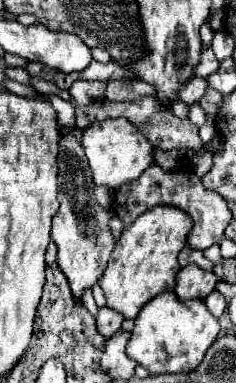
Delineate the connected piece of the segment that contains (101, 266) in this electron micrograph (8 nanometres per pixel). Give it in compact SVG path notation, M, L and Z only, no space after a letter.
M68 129L62 131L58 153L58 199L60 209L52 219L52 241L58 247L58 267L66 275L70 289L80 299L86 287L92 287L106 269L110 253L114 249L114 235L108 229L108 219L114 215L112 209L102 209L94 199L94 183L86 163L86 155L76 135Z

